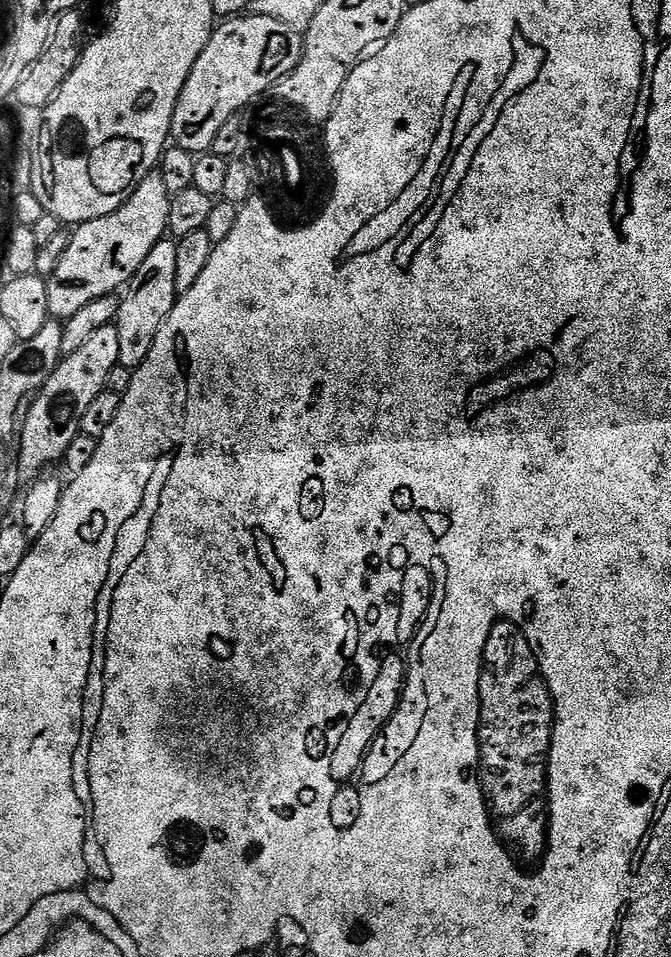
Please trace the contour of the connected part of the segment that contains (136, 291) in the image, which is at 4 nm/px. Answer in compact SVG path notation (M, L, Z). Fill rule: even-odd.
M165 238L146 254L146 262L138 266L134 278L128 281L120 296L120 309L114 321L114 327L118 330L118 358L119 367L139 368L140 364L150 354L150 346L154 346L154 338L158 338L158 330L166 322L170 310L174 310L178 299L178 293L174 286L176 260L178 250L176 240Z

